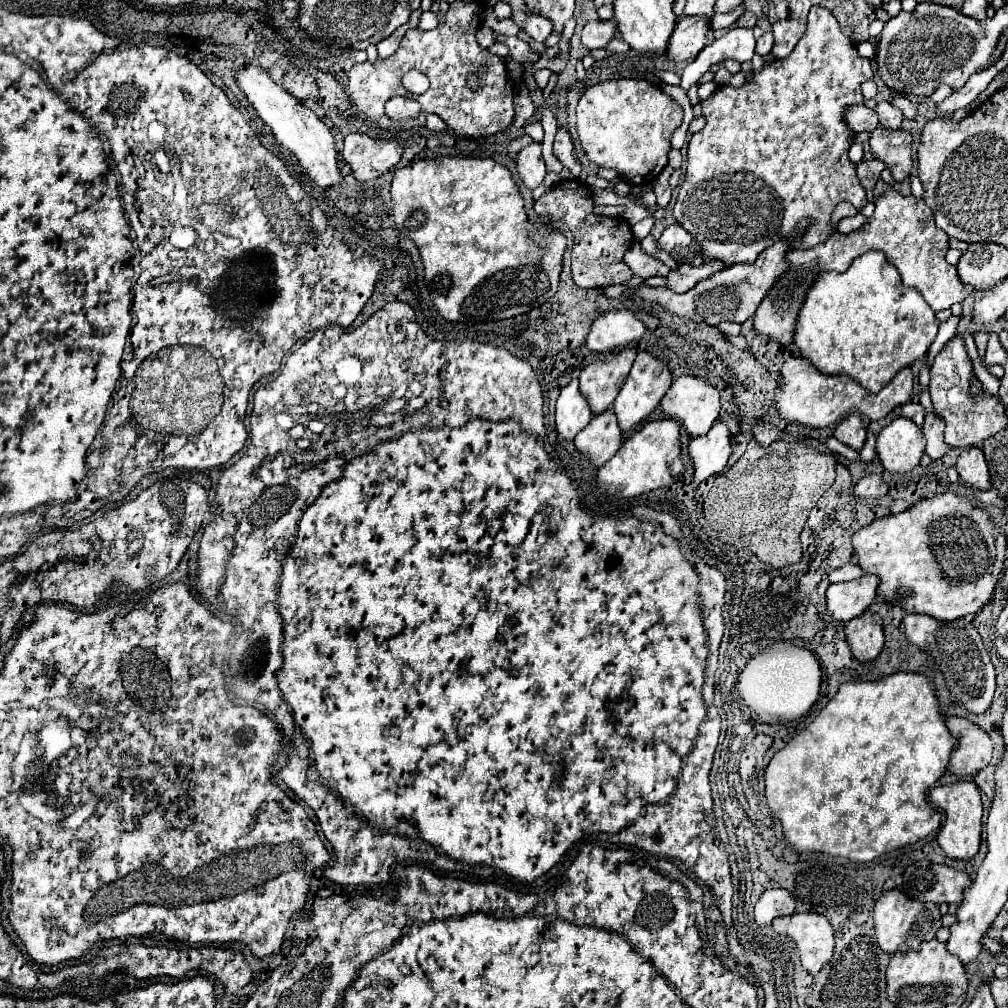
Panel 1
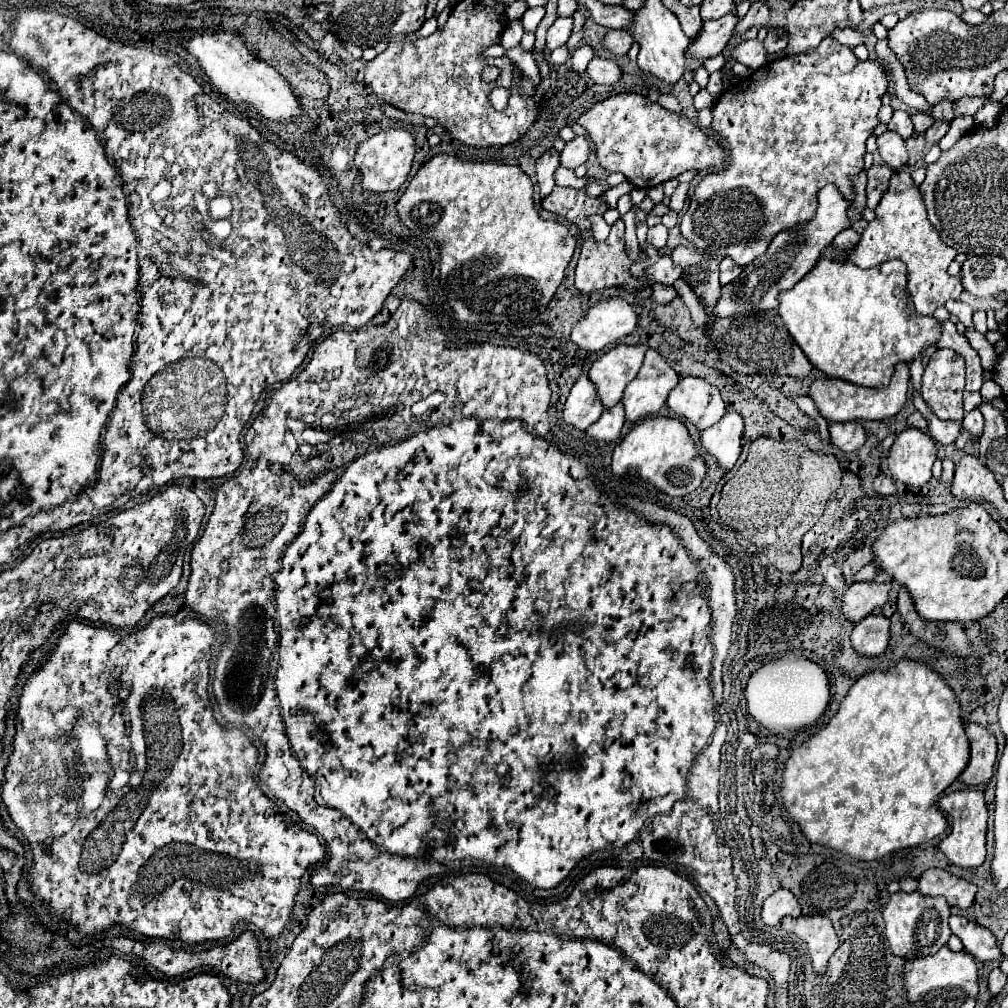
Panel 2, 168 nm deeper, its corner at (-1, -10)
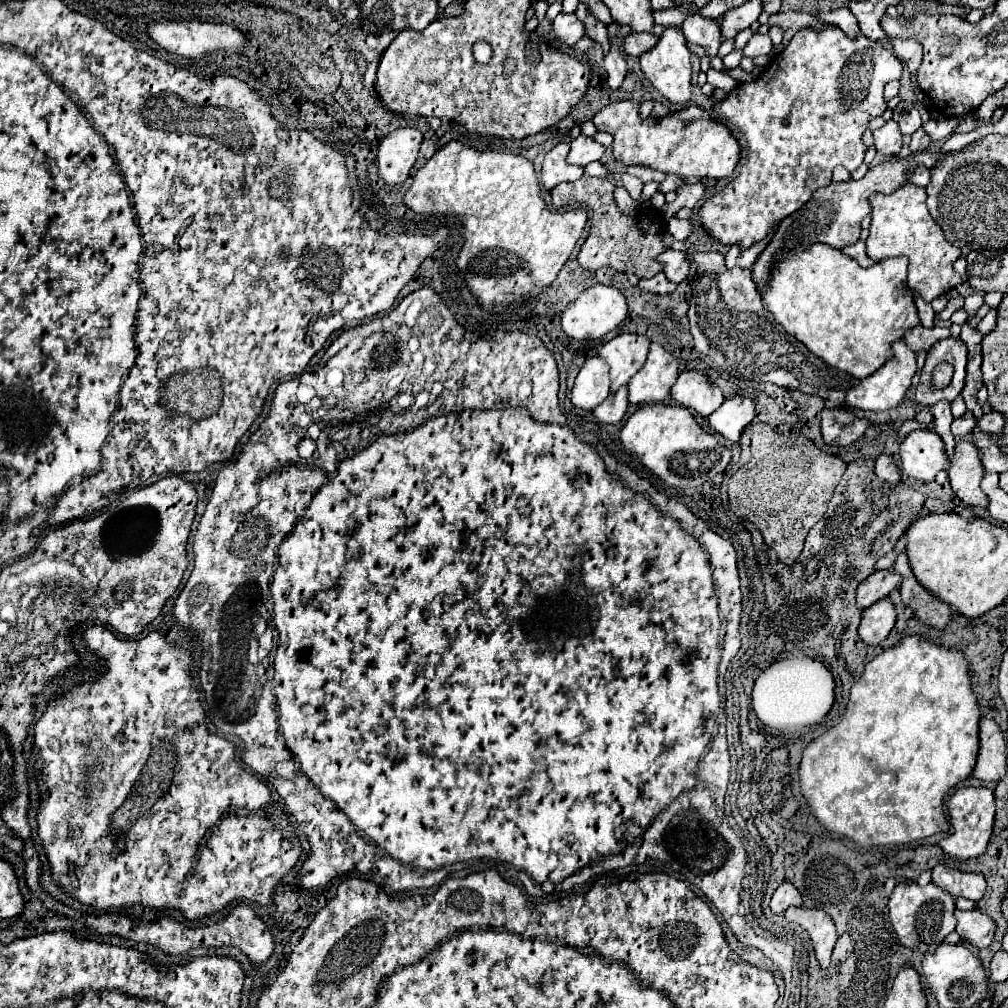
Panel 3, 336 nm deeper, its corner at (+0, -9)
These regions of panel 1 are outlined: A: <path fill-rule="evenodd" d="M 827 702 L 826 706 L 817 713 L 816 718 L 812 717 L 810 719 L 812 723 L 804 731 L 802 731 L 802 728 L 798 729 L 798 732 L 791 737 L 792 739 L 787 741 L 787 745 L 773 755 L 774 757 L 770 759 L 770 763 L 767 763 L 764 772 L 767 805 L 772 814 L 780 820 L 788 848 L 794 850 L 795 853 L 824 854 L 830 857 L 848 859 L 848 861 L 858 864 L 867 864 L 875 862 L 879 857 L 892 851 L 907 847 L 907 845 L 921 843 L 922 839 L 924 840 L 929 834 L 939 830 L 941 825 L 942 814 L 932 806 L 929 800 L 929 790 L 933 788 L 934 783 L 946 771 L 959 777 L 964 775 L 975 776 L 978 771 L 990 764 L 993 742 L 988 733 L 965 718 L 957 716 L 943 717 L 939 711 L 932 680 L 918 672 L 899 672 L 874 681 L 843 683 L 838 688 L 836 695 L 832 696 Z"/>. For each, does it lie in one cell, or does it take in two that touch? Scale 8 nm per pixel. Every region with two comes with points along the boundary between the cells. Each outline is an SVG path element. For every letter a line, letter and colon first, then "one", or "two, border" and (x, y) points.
A: two, border (944, 717), (945, 726), (956, 742), (956, 745), (949, 753), (947, 770)

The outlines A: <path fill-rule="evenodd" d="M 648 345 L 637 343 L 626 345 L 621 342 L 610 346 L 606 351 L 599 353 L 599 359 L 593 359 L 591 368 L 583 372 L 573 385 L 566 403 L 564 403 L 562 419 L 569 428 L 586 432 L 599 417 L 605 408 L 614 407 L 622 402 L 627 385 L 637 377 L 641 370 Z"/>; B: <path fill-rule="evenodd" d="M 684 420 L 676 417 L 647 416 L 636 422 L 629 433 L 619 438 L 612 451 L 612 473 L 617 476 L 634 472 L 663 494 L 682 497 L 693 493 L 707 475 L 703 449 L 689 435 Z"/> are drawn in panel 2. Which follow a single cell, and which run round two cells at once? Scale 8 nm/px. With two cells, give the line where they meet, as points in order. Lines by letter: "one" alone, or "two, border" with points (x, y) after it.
A: two, border (587, 371), (600, 401), (606, 407)
B: one

